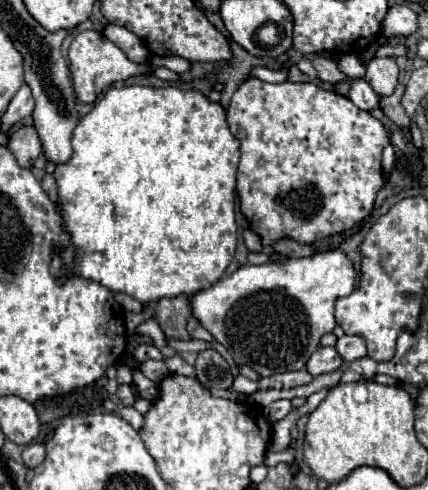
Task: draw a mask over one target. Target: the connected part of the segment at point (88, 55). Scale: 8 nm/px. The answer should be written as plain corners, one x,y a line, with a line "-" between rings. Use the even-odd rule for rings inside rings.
92,29
82,31
74,37
74,41
70,43
70,49
68,49
68,59
70,59
70,75
72,75
74,91
82,103
94,103
96,97
110,85
114,85
116,81
126,81
134,75
152,73
150,63
144,63
144,65
132,63
116,43
112,43
102,33
92,31

